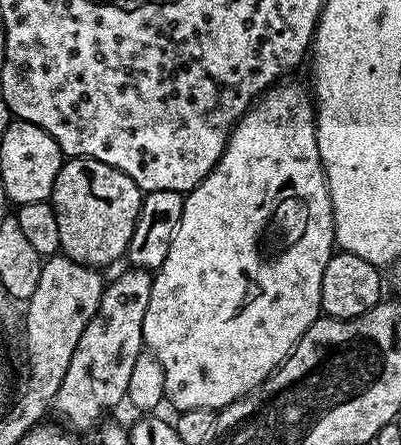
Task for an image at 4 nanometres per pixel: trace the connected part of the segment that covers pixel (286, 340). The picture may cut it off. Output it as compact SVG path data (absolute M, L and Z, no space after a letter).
M287 80L266 90L230 131L226 149L220 155L214 169L192 190L182 202L180 223L176 235L168 247L164 263L153 274L152 291L148 299L148 311L144 311L142 339L145 348L159 361L164 373L165 400L175 405L175 410L204 407L215 411L230 405L236 399L248 395L257 385L264 383L281 365L298 340L312 327L322 313L320 283L324 279L324 267L335 252L334 212L330 202L330 189L326 185L326 172L322 169L320 151L316 143L316 105L312 93L296 82Z

